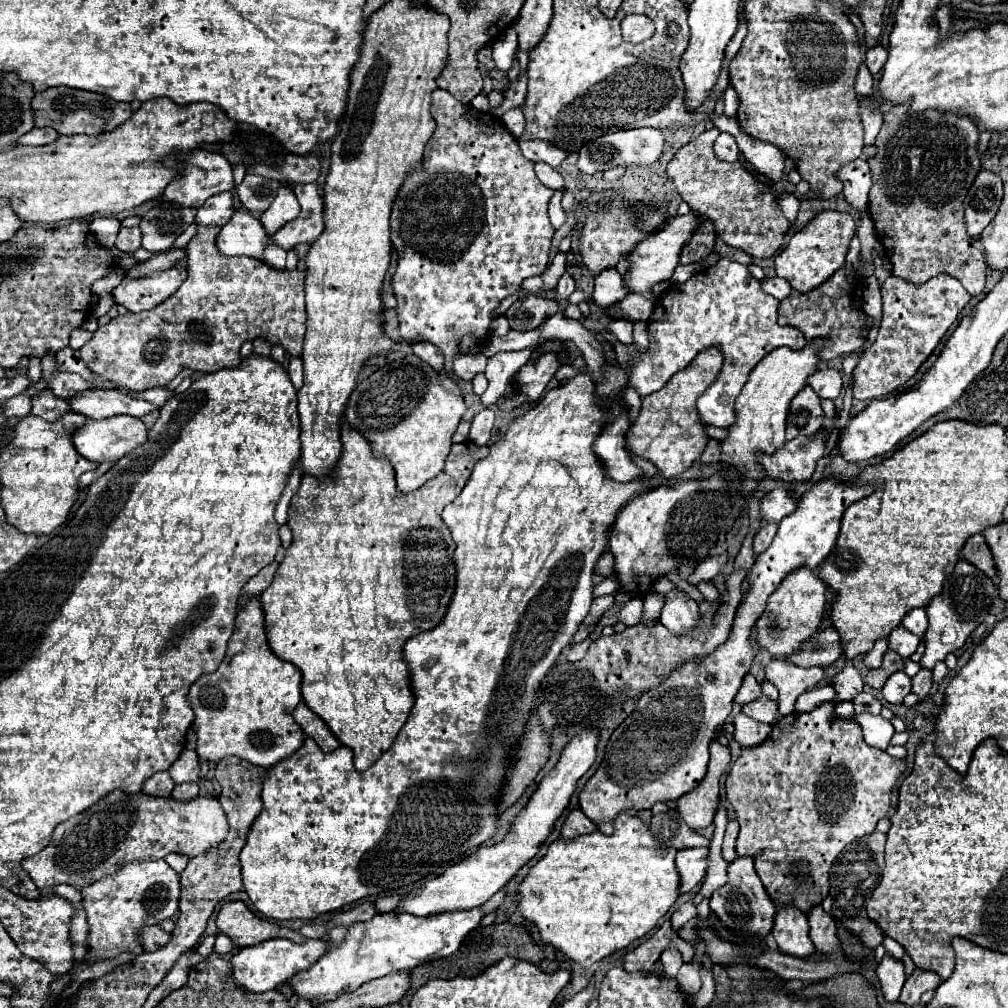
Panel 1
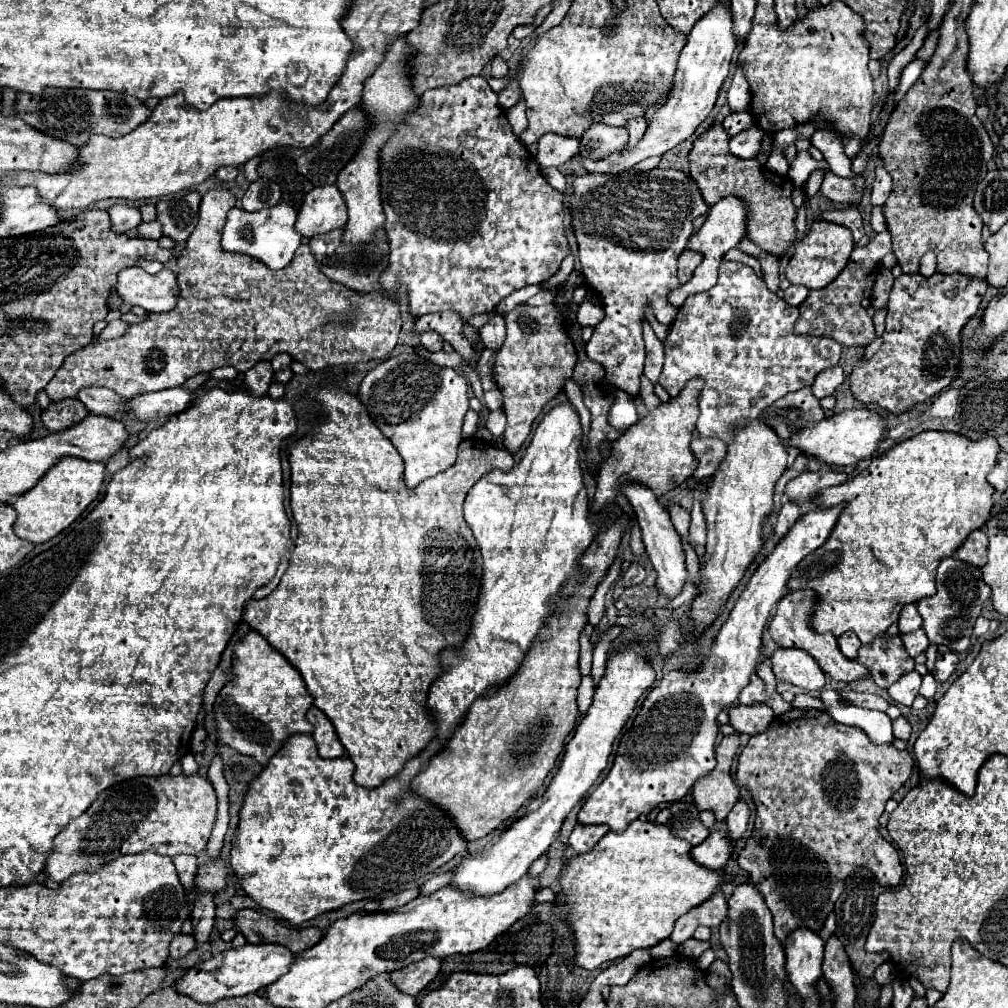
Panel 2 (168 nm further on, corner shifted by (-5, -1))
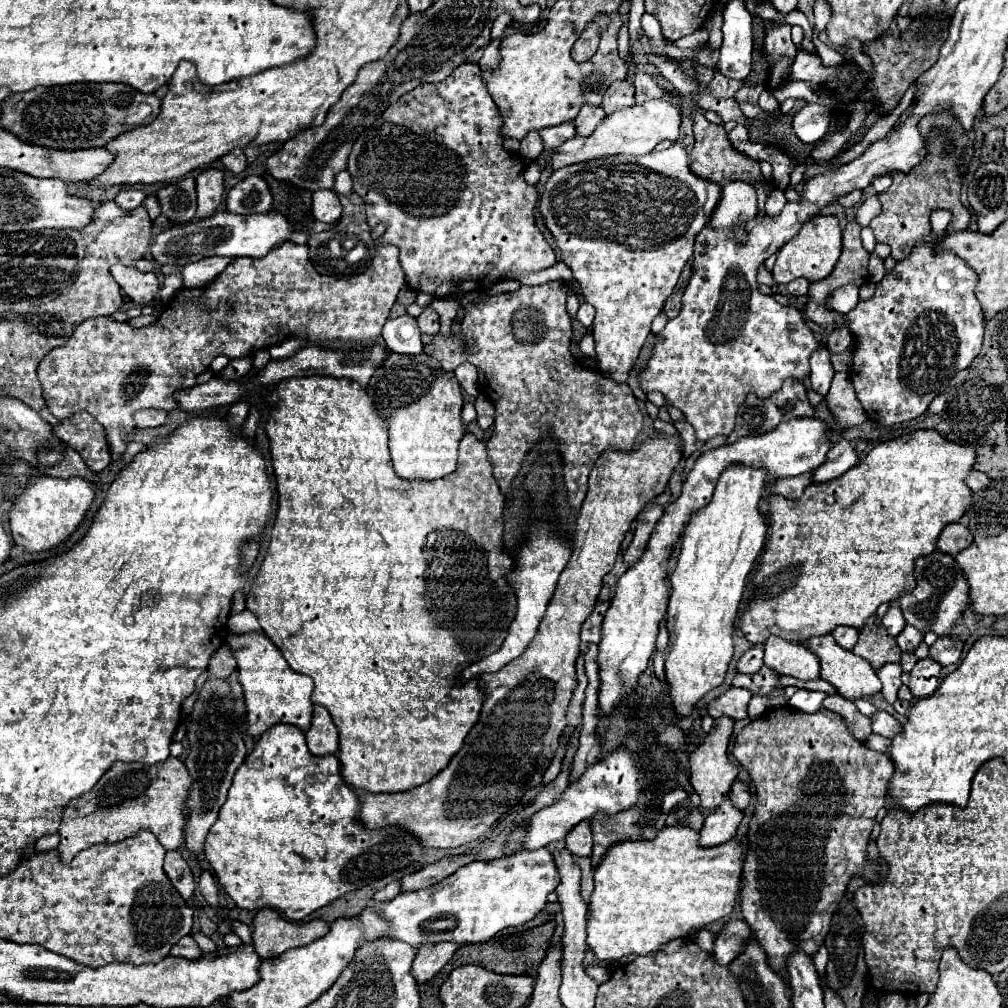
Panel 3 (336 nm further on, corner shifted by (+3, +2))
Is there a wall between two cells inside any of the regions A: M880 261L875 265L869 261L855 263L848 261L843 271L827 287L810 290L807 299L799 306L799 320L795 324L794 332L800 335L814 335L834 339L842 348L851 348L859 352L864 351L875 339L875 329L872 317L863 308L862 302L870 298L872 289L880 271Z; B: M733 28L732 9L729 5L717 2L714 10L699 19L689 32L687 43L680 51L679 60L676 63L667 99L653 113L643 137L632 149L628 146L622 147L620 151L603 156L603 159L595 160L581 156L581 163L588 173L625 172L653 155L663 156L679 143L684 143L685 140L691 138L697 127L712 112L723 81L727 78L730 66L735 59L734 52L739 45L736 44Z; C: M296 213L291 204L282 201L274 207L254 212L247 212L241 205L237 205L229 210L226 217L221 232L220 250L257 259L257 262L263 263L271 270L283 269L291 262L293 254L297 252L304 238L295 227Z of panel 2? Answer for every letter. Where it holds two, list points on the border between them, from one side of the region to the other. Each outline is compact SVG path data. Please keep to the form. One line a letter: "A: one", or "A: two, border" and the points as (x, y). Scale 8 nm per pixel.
A: one
B: one
C: one

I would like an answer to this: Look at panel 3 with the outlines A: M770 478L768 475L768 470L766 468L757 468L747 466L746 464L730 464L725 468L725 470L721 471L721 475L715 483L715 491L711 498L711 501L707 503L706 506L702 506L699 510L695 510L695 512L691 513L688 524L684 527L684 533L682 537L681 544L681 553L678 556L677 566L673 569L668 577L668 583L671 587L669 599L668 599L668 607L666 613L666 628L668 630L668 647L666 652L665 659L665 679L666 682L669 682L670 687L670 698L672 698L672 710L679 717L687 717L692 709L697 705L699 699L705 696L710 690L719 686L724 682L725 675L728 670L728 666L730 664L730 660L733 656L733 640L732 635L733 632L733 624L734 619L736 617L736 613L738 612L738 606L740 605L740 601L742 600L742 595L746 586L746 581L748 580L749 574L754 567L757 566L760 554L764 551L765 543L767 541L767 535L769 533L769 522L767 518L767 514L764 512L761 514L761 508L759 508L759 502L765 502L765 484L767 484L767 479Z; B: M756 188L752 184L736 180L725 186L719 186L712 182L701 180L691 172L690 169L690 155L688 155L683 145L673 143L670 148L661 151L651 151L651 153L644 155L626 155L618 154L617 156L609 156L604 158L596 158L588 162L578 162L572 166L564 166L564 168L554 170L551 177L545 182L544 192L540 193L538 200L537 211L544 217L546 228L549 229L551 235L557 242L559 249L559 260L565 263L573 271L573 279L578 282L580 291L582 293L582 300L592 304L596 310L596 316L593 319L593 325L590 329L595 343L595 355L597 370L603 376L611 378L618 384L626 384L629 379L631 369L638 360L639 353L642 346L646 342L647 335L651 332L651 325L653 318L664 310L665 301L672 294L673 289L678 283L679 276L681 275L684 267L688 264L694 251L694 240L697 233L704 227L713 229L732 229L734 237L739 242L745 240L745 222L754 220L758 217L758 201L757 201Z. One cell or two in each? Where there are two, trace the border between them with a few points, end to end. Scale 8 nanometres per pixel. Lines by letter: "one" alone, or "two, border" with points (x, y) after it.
A: one
B: two, border (721, 186), (718, 204), (712, 210), (708, 220), (709, 225)

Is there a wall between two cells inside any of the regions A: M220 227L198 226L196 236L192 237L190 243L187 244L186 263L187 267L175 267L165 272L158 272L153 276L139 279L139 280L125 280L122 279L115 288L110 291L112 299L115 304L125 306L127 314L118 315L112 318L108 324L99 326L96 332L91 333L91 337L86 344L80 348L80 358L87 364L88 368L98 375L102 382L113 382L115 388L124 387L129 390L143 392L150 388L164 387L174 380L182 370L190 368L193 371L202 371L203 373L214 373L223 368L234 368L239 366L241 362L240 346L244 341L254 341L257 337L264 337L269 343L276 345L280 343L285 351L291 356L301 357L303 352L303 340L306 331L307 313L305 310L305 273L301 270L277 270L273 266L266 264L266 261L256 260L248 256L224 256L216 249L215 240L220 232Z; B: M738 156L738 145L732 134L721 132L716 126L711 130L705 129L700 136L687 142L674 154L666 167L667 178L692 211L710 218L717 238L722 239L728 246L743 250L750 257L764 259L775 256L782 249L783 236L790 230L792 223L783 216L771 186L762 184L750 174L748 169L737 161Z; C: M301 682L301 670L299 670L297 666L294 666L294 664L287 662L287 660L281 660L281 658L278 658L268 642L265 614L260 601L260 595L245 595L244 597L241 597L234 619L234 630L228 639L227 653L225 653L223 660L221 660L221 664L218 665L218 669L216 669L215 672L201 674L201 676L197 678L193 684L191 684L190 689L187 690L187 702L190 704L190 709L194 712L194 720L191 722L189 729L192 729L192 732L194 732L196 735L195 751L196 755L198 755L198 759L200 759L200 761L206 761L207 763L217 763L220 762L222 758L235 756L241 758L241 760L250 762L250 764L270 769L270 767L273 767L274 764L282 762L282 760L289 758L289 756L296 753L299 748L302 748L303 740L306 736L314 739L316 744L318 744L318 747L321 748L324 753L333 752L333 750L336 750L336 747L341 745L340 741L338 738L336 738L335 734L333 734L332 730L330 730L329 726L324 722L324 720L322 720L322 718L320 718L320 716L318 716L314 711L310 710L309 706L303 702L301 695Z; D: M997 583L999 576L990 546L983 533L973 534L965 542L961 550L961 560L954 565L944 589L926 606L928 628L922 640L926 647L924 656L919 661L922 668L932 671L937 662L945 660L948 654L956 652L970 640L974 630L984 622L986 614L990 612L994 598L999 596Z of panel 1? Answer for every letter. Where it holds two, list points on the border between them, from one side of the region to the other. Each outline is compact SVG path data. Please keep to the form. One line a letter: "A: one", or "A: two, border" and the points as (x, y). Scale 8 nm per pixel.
A: two, border (187, 267), (187, 275), (179, 287), (163, 301), (152, 309), (137, 313), (128, 311)
B: two, border (721, 132), (713, 141), (713, 154), (719, 160), (736, 161)
C: two, border (302, 701), (293, 709), (291, 716), (306, 735)
D: two, border (961, 559), (965, 559), (975, 565), (996, 583)

